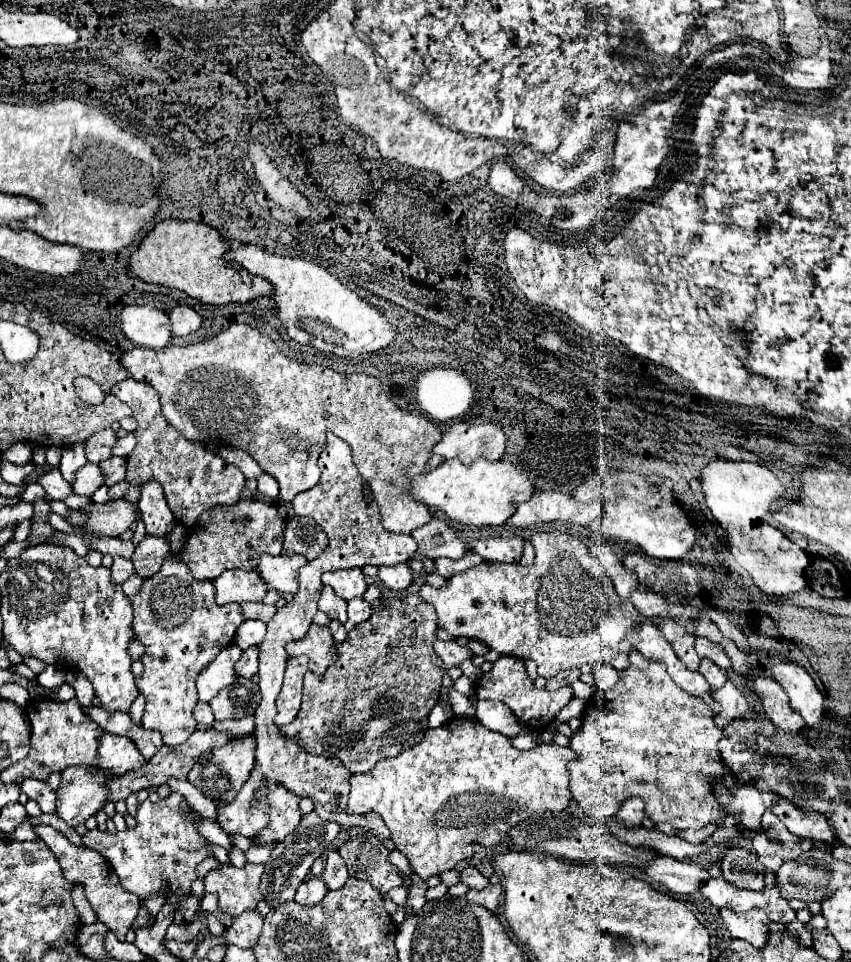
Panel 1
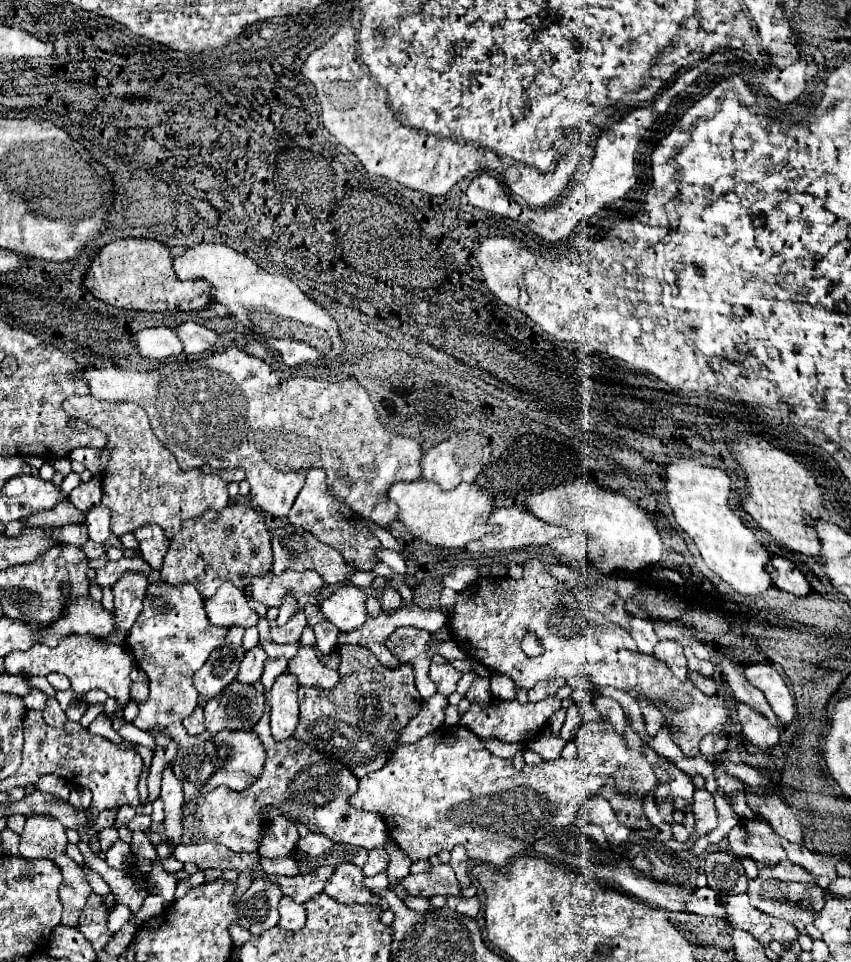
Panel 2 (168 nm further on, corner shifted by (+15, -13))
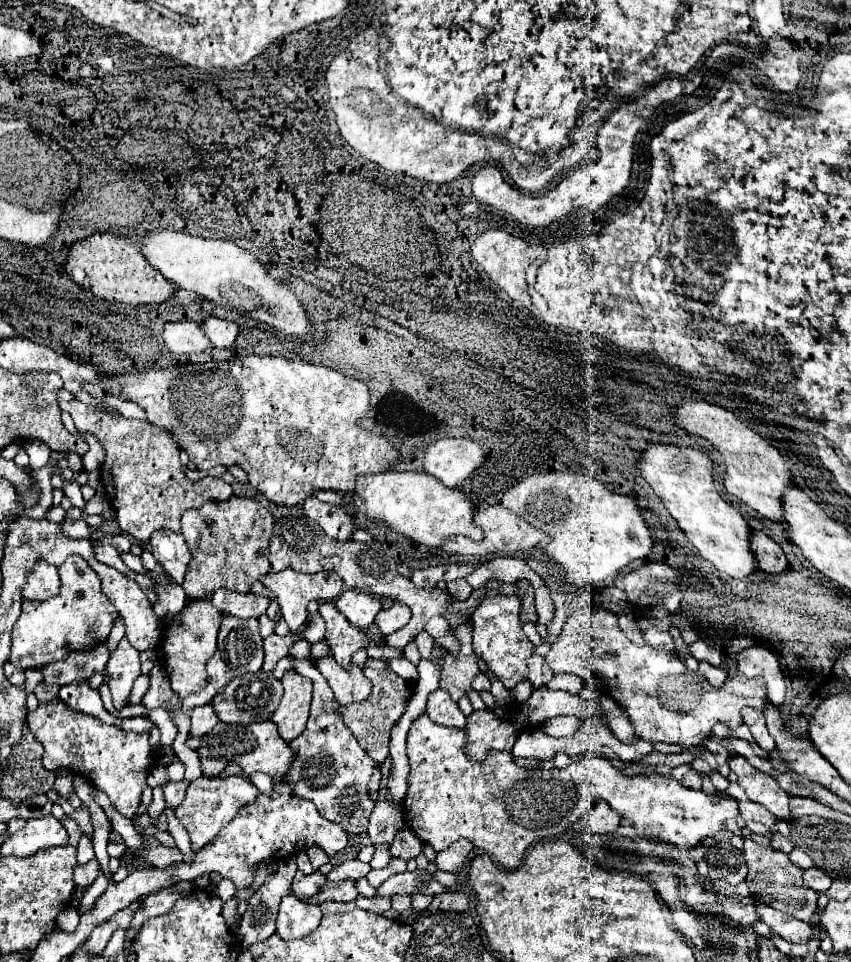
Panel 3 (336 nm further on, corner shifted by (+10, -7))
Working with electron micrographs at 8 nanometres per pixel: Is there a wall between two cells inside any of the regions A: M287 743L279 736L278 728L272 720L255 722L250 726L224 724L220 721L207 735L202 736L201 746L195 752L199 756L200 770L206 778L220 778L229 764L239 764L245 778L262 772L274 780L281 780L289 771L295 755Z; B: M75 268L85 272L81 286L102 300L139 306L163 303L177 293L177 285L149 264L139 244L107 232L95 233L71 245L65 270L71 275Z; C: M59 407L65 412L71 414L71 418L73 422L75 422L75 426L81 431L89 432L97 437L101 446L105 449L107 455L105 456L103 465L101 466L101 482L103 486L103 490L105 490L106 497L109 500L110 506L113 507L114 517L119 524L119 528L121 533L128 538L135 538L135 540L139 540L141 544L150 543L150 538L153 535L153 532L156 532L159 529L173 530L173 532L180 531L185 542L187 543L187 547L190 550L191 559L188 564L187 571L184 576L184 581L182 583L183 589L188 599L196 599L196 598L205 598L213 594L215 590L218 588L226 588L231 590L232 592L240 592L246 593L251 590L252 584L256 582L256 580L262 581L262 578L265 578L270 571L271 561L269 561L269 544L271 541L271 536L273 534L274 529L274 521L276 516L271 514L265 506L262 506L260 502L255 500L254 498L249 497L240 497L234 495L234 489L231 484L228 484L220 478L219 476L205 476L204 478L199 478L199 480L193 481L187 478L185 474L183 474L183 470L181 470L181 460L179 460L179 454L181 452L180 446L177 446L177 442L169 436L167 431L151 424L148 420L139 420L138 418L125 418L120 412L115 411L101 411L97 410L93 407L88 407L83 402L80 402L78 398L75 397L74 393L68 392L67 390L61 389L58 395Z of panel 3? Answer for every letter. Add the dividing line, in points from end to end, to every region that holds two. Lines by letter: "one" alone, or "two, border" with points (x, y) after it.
A: one
B: one
C: two, border (233, 495), (227, 499), (207, 501), (199, 507), (186, 510), (179, 518), (180, 530)

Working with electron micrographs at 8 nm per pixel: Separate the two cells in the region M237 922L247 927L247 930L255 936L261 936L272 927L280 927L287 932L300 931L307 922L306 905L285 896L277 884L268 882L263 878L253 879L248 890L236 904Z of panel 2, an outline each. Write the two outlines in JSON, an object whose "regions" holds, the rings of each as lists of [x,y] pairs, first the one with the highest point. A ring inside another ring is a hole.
{"regions":[[[[263,878],[253,879],[248,890],[237,902],[237,922],[255,936],[277,927],[278,906],[284,896],[277,884]]],[[[283,896],[278,906],[279,921],[277,927],[287,932],[300,931],[307,922],[306,905],[292,900],[290,896]]]]}

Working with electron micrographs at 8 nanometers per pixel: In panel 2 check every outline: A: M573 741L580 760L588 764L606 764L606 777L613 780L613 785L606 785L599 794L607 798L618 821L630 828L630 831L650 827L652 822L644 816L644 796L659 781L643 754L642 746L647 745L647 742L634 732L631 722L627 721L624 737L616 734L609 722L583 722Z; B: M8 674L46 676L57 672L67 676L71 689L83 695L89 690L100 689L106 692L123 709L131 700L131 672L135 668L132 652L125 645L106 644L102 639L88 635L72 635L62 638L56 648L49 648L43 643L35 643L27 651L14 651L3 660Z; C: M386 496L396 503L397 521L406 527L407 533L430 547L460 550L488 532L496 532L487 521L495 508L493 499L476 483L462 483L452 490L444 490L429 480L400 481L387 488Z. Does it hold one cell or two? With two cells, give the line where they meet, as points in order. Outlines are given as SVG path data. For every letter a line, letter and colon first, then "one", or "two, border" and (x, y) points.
A: one
B: one
C: one

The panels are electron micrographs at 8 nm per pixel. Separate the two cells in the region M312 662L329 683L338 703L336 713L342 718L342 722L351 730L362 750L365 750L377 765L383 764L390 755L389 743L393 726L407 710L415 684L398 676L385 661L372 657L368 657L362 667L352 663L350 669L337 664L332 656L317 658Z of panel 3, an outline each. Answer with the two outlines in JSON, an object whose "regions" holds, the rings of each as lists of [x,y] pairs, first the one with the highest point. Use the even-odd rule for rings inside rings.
{"regions":[[[[332,656],[317,658],[312,662],[313,666],[324,676],[325,681],[329,683],[338,705],[365,701],[372,692],[372,684],[363,675],[360,666],[352,663],[350,669],[345,669],[337,664]]],[[[368,657],[361,667],[363,675],[372,684],[372,692],[365,701],[354,702],[349,705],[338,705],[336,713],[345,726],[351,730],[362,750],[374,760],[377,765],[383,764],[390,755],[389,743],[393,726],[399,722],[411,697],[413,697],[415,684],[398,676],[383,660]]]]}

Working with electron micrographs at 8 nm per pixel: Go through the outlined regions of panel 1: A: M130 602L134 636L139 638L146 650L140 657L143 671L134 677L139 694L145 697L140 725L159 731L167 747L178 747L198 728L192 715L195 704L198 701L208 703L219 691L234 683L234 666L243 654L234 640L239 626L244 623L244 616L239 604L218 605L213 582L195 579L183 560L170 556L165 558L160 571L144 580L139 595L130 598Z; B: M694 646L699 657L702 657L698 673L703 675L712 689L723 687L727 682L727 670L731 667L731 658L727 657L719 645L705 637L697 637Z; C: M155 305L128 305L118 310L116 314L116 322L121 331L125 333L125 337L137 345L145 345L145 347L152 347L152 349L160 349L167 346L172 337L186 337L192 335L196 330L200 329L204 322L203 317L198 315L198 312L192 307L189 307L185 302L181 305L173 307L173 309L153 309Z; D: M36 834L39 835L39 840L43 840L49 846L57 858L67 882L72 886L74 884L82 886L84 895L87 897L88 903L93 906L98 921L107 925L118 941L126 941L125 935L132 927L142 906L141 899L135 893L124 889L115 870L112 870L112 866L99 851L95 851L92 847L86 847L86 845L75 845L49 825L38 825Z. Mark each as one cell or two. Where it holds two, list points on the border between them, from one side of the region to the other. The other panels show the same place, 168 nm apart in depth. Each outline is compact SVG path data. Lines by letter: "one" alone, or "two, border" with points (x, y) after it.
A: two, border (233, 642), (225, 646), (196, 677), (195, 687), (198, 700)
B: two, border (702, 658), (709, 658), (726, 672)
C: two, border (167, 309), (166, 314), (172, 336)
D: one

